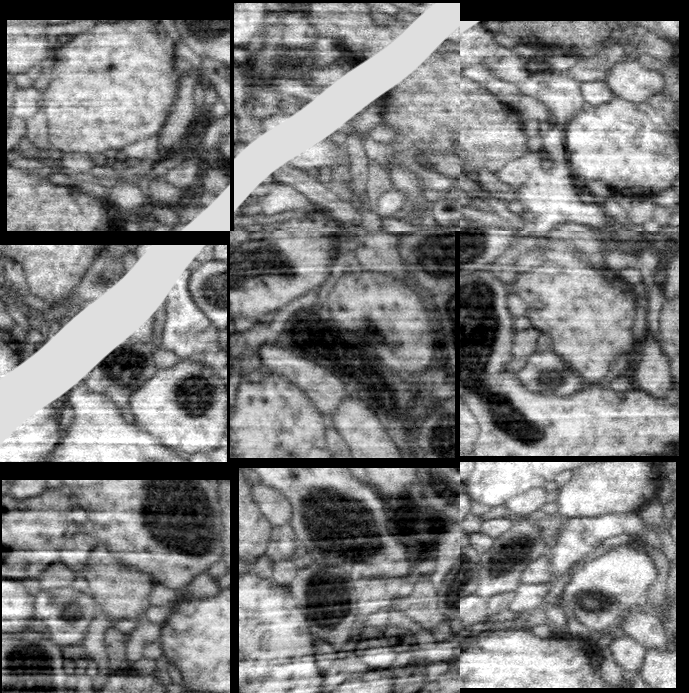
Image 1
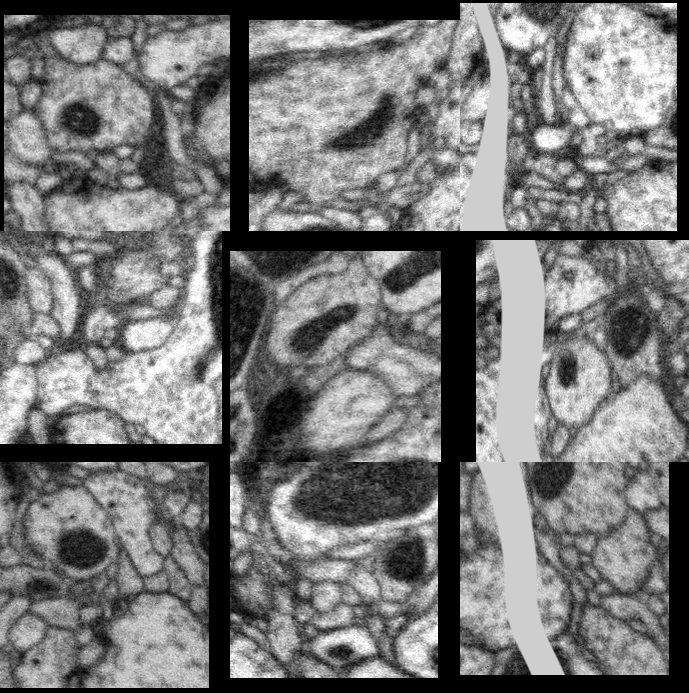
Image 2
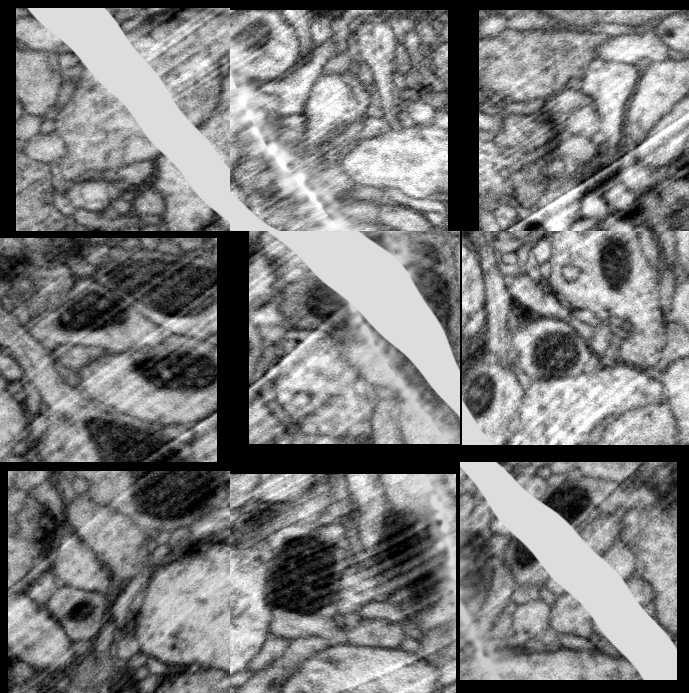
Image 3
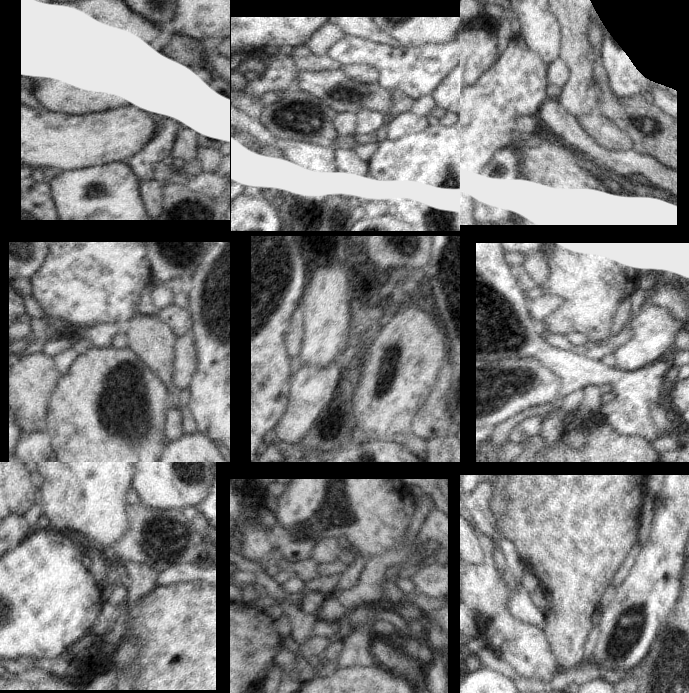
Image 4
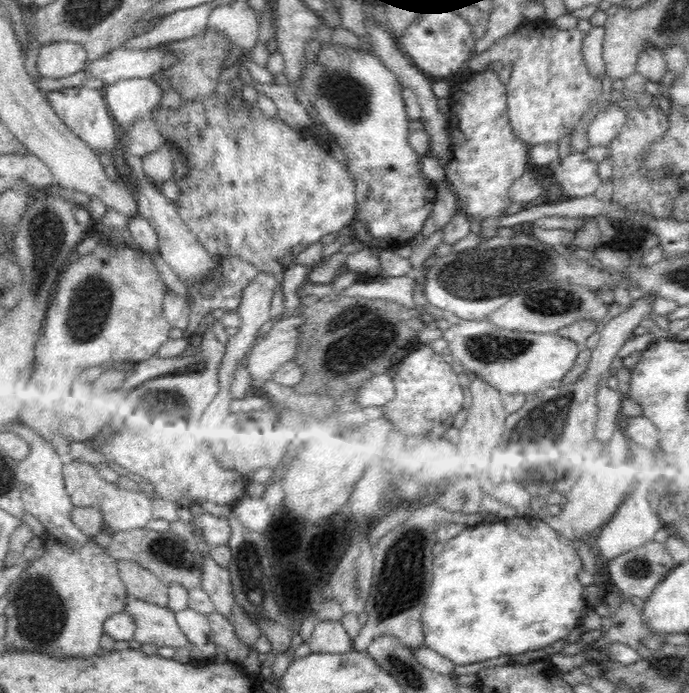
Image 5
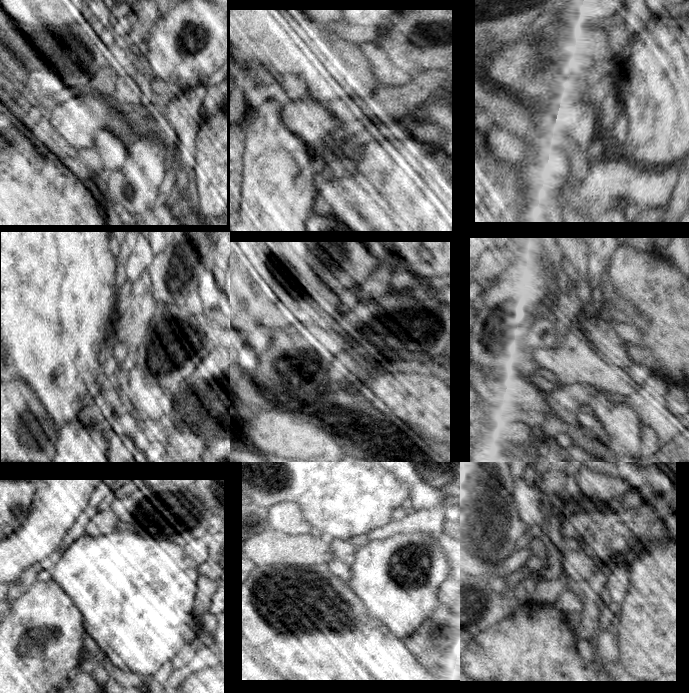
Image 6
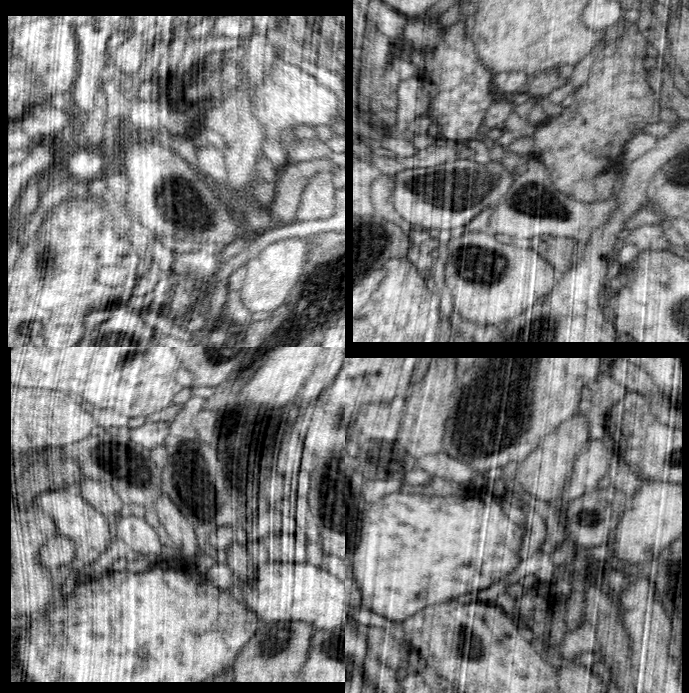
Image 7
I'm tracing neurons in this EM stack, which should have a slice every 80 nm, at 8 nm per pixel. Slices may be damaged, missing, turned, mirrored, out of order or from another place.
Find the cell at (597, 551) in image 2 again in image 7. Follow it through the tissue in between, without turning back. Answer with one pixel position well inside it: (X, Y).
(547, 470)

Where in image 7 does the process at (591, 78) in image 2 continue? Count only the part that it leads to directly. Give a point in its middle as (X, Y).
(529, 10)

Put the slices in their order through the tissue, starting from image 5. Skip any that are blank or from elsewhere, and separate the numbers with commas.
5, 3, 7, 6, 1, 4, 2

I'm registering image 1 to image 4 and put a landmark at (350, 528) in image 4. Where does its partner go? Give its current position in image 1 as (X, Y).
(266, 238)

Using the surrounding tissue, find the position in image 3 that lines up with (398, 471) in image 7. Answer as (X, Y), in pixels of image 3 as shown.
(245, 530)

